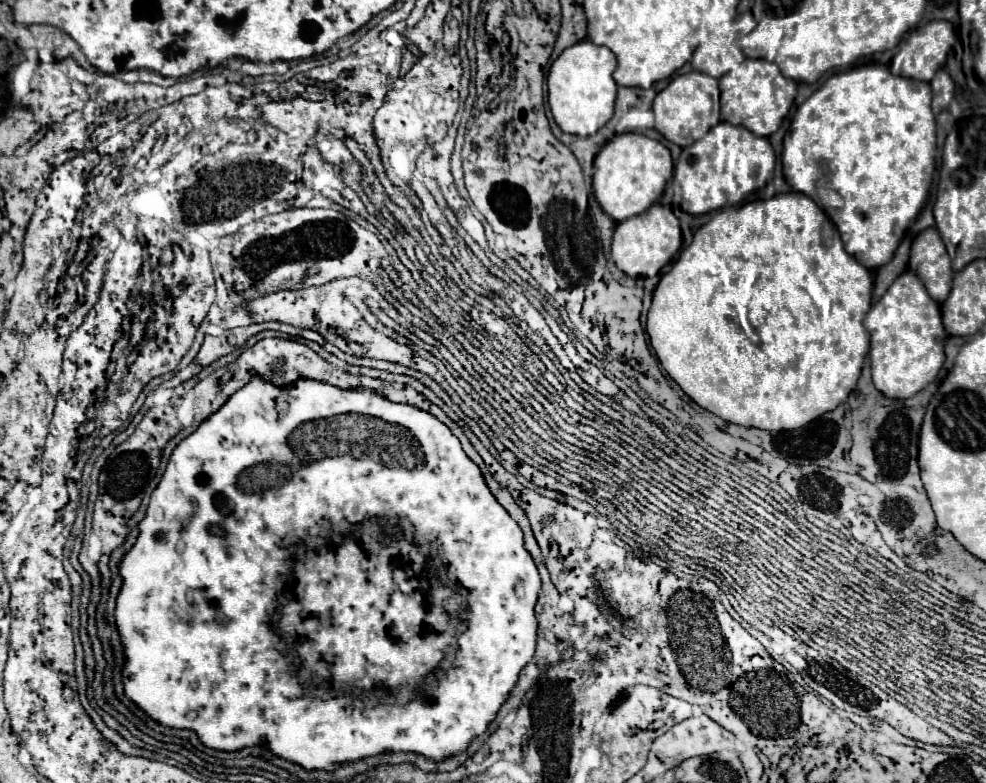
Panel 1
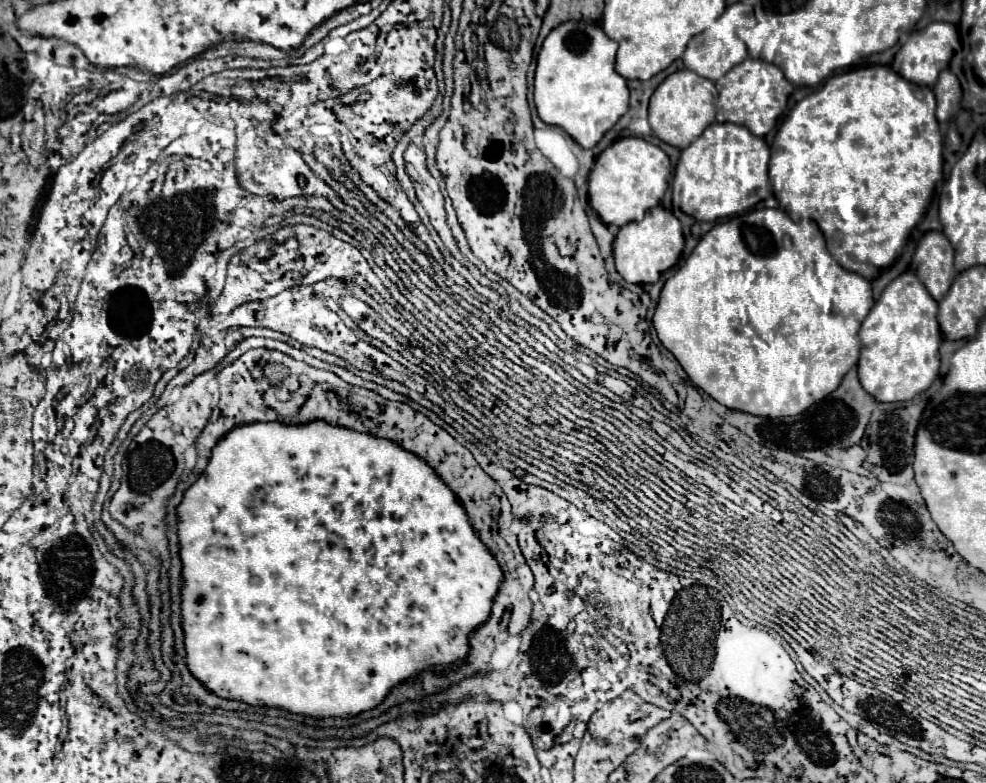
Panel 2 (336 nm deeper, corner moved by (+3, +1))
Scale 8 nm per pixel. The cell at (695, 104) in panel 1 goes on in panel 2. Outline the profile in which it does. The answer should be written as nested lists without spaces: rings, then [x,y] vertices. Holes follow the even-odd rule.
[[[693,71],[671,73],[651,95],[649,125],[663,143],[685,149],[711,123],[715,123],[715,83]]]

